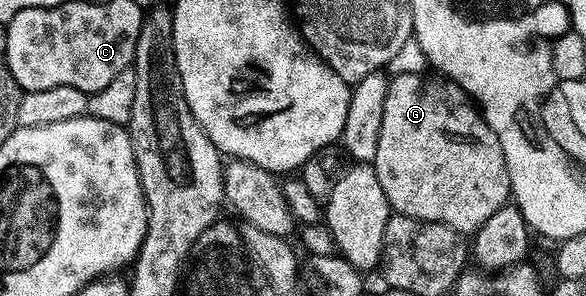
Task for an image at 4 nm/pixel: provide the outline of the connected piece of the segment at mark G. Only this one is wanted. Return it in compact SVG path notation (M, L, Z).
M405 71L389 79L379 143L371 166L396 214L442 223L462 233L477 232L491 213L506 206L511 199L509 174L499 137L495 137L493 130L485 124L484 115L468 93L453 79L446 79L440 73L416 75Z

